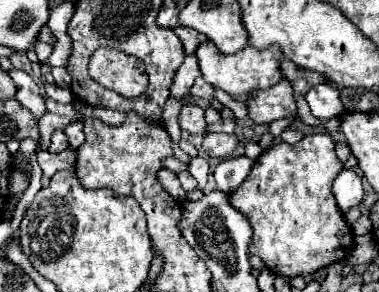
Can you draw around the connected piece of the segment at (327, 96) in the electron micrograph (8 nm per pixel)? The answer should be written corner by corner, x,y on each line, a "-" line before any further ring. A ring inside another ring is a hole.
320,83
308,91
306,101
310,105
310,111
318,119
332,119
344,111
340,91
332,83

